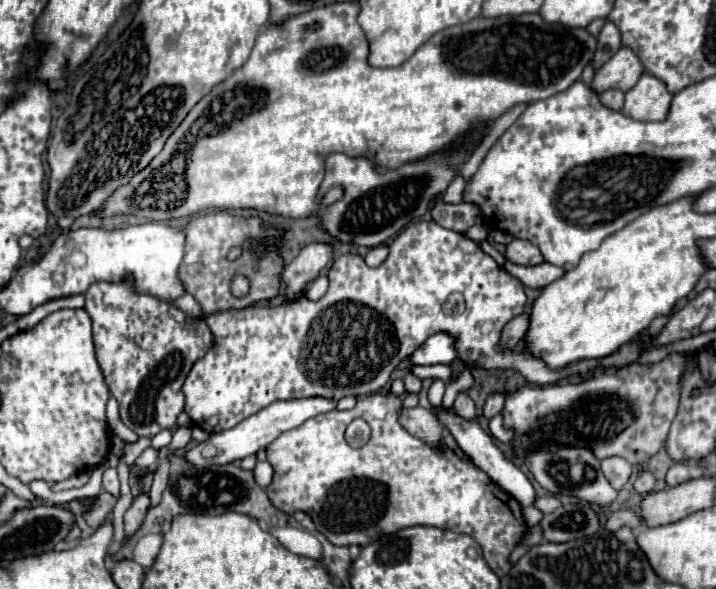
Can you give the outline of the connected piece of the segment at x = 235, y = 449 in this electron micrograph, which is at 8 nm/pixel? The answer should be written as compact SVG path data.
M313 396L313 398L301 398L301 400L285 400L285 402L273 402L269 404L267 408L259 410L257 414L245 418L243 422L239 422L237 426L225 430L225 432L219 432L219 434L211 434L209 436L209 444L213 444L217 448L217 454L211 462L207 462L207 458L201 456L201 452L195 452L191 454L191 450L185 454L187 460L195 466L195 468L201 468L201 466L209 466L209 464L229 464L229 462L235 462L235 460L241 460L245 456L251 456L251 454L257 454L261 448L267 448L275 438L281 436L281 432L287 432L287 430L293 430L293 428L299 428L303 422L307 422L309 418L317 416L317 414L323 414L323 412L331 412L337 408L337 402L331 400L331 398L321 398L321 396Z

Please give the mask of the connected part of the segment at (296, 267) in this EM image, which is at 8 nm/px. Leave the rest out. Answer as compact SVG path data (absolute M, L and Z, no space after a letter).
M313 242L307 244L291 264L285 266L283 282L287 284L287 294L291 300L299 298L303 294L303 288L319 276L319 272L333 258L333 252L333 244Z

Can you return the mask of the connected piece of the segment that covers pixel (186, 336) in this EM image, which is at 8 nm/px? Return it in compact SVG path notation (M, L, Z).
M125 276L119 282L91 284L85 292L85 310L93 320L93 342L97 362L101 366L109 392L119 402L119 414L123 424L139 436L149 438L153 438L165 428L173 428L177 424L177 416L183 410L183 380L189 374L193 362L203 358L213 342L205 318L191 318L175 306L171 308L171 304L165 300L159 300L149 294L139 294L131 276Z

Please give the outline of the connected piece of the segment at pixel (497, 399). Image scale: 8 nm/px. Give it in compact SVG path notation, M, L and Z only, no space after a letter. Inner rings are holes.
M491 394L491 396L487 398L485 406L483 406L483 416L485 416L487 420L491 420L497 412L501 412L503 402L505 402L505 396L503 396L503 394Z

